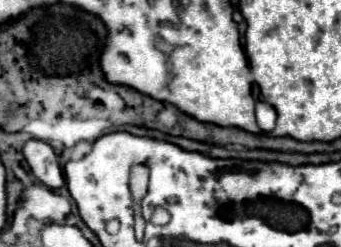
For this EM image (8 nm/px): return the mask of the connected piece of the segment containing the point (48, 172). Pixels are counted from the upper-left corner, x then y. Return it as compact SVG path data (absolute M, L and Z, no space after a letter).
M29 140L24 144L22 154L38 181L52 190L58 190L64 186L64 174L50 144L40 140Z

